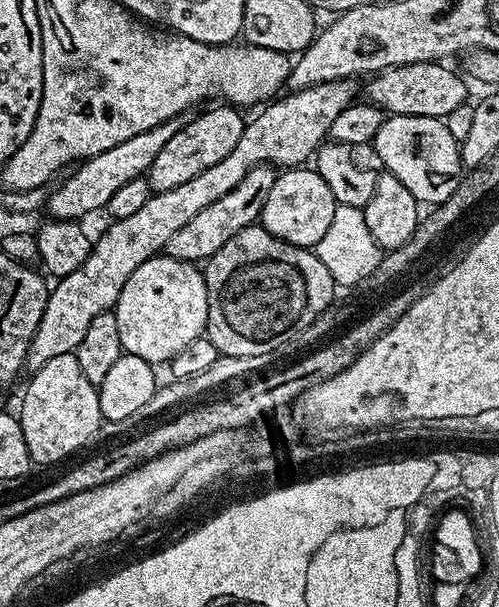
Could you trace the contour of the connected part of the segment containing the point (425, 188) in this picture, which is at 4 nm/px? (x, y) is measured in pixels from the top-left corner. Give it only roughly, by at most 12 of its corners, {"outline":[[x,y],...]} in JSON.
{"outline":[[385,117],[380,166],[420,204],[461,180],[460,144],[441,119]]}

